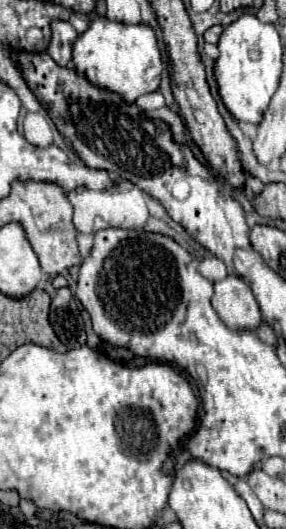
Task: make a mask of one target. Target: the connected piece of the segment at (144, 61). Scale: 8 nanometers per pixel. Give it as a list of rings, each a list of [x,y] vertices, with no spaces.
[[[97,17],[95,21],[91,21],[89,29],[85,33],[81,33],[77,37],[77,41],[73,43],[73,65],[79,75],[85,75],[97,87],[115,91],[125,103],[135,103],[137,97],[157,91],[159,79],[161,79],[161,69],[163,69],[157,37],[149,25],[127,25],[127,23],[109,21],[105,17]]]

